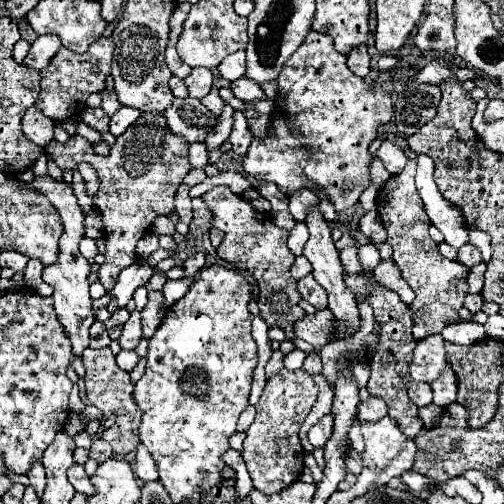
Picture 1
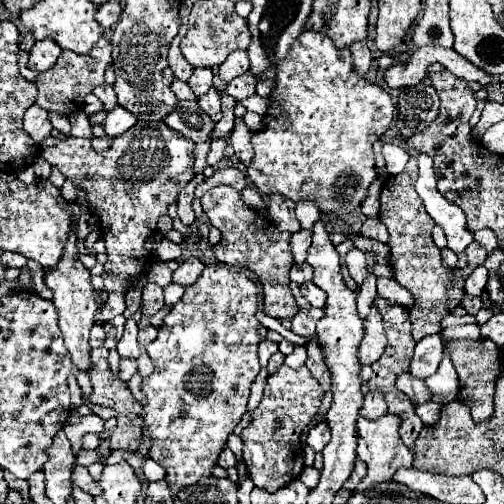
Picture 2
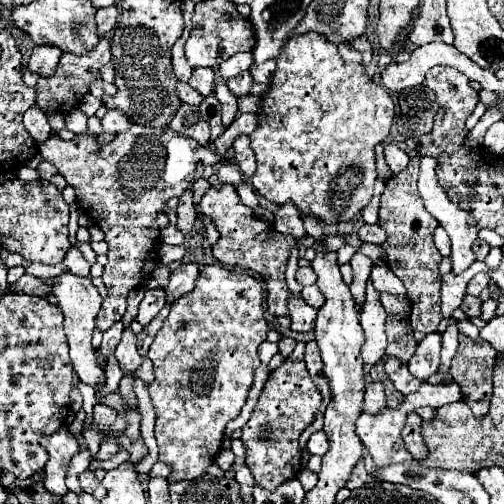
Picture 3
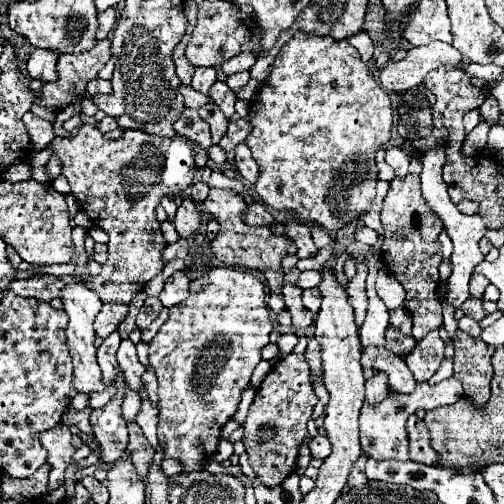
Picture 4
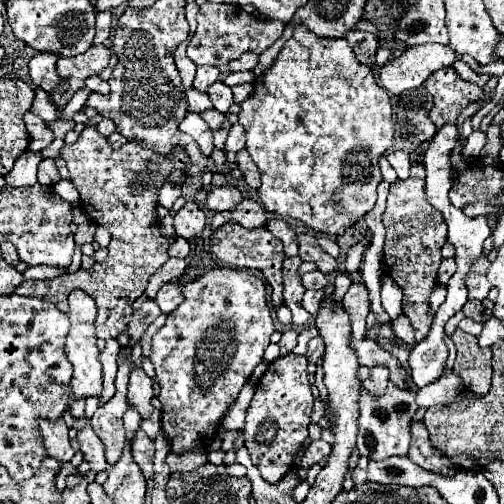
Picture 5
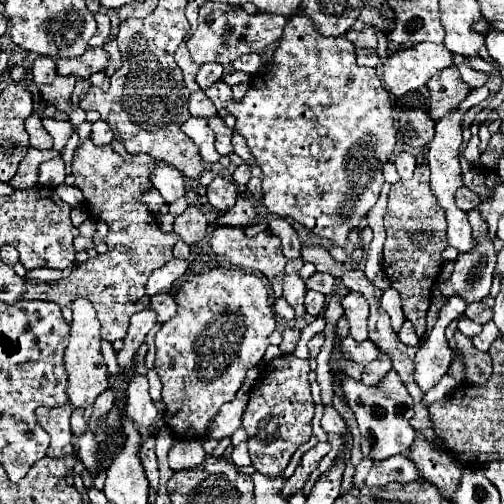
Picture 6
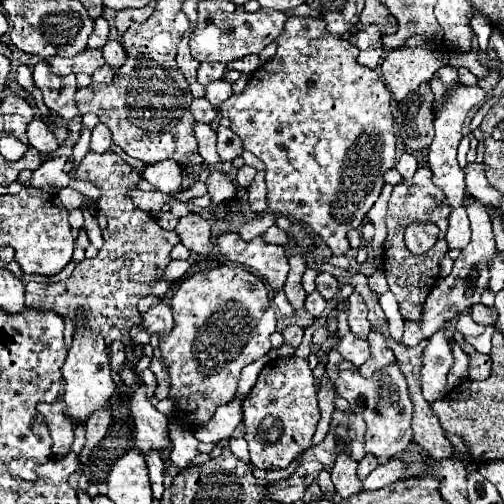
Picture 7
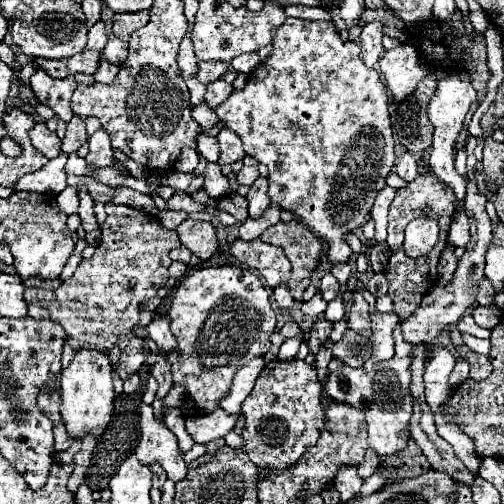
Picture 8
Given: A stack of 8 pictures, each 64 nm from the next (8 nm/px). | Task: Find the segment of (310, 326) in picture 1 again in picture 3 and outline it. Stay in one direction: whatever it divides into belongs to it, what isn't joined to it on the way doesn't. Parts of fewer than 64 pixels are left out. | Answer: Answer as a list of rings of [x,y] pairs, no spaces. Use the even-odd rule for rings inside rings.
[[[298,294],[288,296],[288,310],[290,310],[290,320],[292,320],[292,330],[294,332],[310,332],[314,328],[316,320],[316,310],[310,308],[300,300]]]

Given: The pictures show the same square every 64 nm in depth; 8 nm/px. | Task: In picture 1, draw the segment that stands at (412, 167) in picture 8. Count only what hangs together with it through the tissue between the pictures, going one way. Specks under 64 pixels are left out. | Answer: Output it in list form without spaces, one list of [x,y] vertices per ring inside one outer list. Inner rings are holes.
[[[382,142],[382,146],[378,148],[376,156],[384,162],[386,170],[390,174],[398,174],[404,166],[406,166],[406,154],[402,152],[402,148],[398,148],[392,142]]]

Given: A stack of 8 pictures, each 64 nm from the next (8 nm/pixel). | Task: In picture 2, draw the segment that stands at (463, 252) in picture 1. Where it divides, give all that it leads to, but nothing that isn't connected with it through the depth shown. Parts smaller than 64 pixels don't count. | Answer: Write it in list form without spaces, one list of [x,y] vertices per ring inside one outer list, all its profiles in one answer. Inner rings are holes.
[[[476,241],[466,248],[466,254],[468,255],[468,263],[473,266],[483,265],[487,257],[485,249]]]

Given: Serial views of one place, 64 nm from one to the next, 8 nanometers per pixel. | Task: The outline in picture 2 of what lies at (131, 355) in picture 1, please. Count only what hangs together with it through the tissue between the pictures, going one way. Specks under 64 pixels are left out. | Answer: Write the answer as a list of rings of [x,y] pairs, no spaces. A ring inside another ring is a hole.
[[[120,360],[120,380],[124,380],[124,384],[130,382],[130,378],[136,374],[136,360]]]

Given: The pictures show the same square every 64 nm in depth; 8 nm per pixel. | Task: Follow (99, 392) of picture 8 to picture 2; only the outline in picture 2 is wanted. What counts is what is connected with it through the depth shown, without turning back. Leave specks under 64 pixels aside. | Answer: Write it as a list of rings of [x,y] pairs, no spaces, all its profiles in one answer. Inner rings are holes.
[[[74,230],[68,236],[64,256],[62,256],[60,264],[44,276],[44,282],[54,292],[54,306],[56,306],[58,316],[60,316],[58,324],[60,324],[60,330],[64,334],[64,342],[66,342],[66,348],[70,352],[70,358],[72,358],[74,366],[82,372],[90,372],[90,368],[92,368],[90,350],[92,348],[88,344],[88,336],[90,336],[90,328],[96,324],[94,316],[96,316],[96,310],[98,310],[98,302],[94,298],[94,288],[90,284],[90,272],[80,262],[76,242],[78,242],[78,238],[76,238],[76,230]]]

